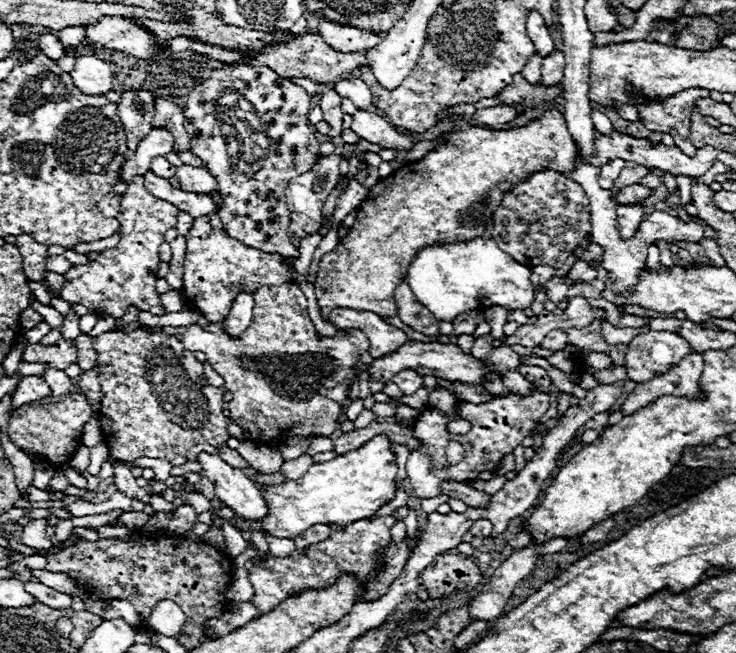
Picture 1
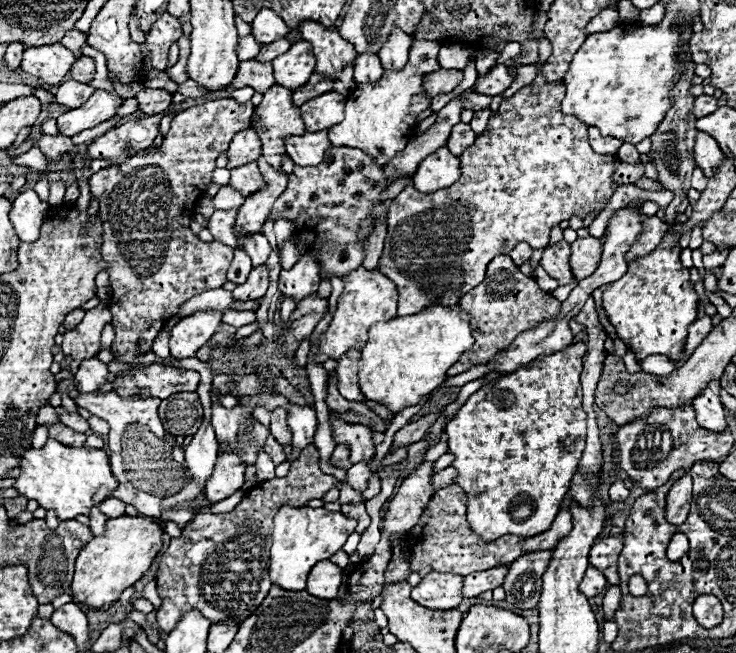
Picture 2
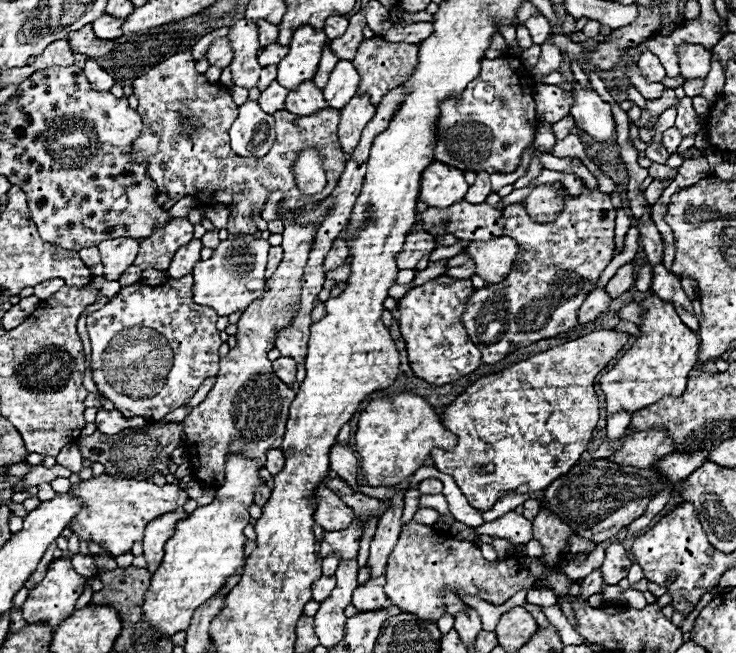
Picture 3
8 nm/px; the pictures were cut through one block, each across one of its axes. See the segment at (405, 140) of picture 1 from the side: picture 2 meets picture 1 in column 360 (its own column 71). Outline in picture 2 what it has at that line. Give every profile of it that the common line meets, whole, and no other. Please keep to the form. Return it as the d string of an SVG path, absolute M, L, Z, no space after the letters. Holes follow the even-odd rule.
M96 90L90 100L74 110L64 112L56 122L58 122L58 130L62 136L76 136L82 130L94 128L100 122L106 122L108 118L112 118L116 114L116 110L122 106L122 98L118 94L108 94L104 90Z

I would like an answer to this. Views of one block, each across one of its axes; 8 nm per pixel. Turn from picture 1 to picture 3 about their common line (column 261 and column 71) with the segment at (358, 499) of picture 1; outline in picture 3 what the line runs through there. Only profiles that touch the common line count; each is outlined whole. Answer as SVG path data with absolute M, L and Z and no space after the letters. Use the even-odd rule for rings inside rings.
M108 474L74 484L72 490L78 494L78 498L82 498L82 510L72 518L70 528L78 534L80 540L94 540L112 556L122 556L132 550L134 542L142 542L144 528L150 520L174 512L188 502L188 494L176 484L156 486L150 480L118 478Z

